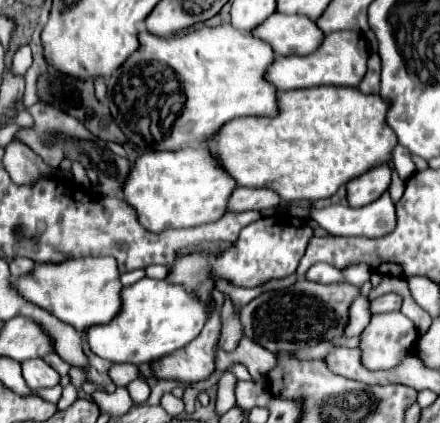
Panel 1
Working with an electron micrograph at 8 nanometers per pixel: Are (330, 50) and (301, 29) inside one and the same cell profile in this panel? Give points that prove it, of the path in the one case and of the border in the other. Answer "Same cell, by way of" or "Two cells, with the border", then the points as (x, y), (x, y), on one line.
Two cells, with the border (277, 56), (308, 56), (308, 54), (316, 52), (316, 50), (320, 48), (320, 46), (323, 44), (324, 38), (327, 35)

